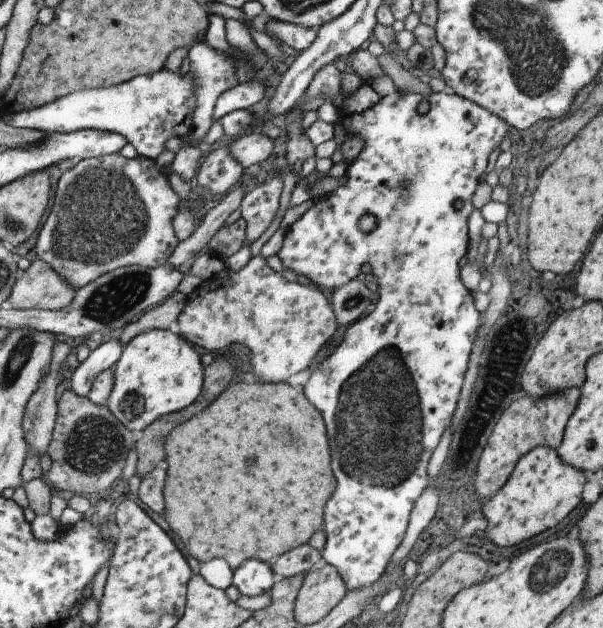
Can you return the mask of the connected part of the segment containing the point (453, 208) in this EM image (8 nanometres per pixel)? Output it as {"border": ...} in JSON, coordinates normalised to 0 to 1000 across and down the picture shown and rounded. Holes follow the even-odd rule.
{"border":[[[640,121],[600,131],[597,140],[580,151],[570,153],[567,167],[561,174],[557,172],[559,193],[567,194],[574,217],[597,218],[602,223],[602,236],[595,248],[582,261],[577,261],[572,290],[559,296],[549,311],[544,309],[519,320],[516,330],[496,350],[473,366],[466,395],[458,401],[471,427],[479,427],[486,436],[516,446],[532,462],[536,459],[556,462],[585,446],[597,435],[595,430],[605,417],[615,422],[615,436],[624,443],[622,449],[627,452],[624,465],[627,479],[622,490],[615,498],[605,500],[575,519],[566,548],[552,557],[552,564],[542,573],[529,576],[519,586],[519,592],[502,615],[509,637],[536,662],[536,672],[542,682],[542,704],[549,704],[546,707],[549,752],[556,758],[552,787],[542,795],[534,818],[534,846],[539,852],[539,863],[531,876],[532,896],[556,903],[562,920],[567,920],[569,930],[574,933],[574,944],[610,935],[635,912],[638,898],[642,898],[645,887],[658,873],[672,847],[675,822],[678,822],[685,799],[705,774],[705,744],[715,720],[725,710],[735,685],[746,672],[756,651],[778,565],[798,506],[798,500],[784,489],[784,465],[771,460],[761,446],[761,417],[765,417],[765,411],[771,409],[778,382],[774,377],[774,344],[786,333],[779,315],[796,290],[794,280],[801,277],[801,271],[808,264],[808,248],[826,232],[831,220],[839,217],[836,213],[844,202],[834,189],[814,182],[809,175],[801,175],[801,170],[791,169],[761,151],[713,148],[710,153],[701,153],[688,148],[675,150],[668,156],[662,151],[658,139]],[[602,342],[620,344],[622,363],[619,366],[602,369],[595,363],[594,354]]]}

